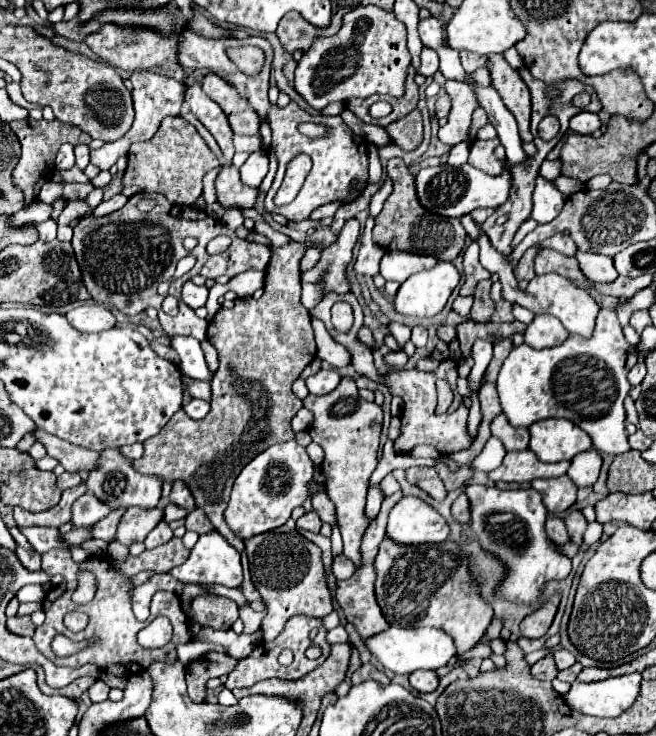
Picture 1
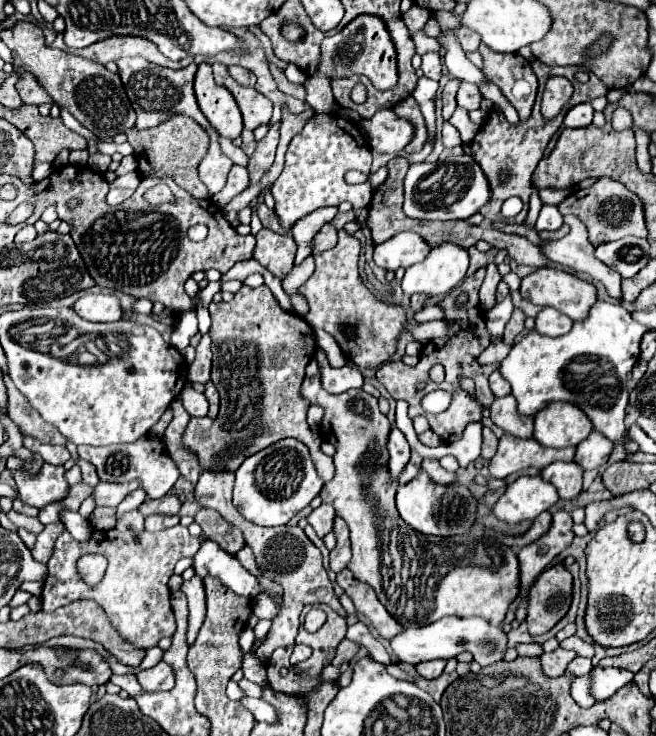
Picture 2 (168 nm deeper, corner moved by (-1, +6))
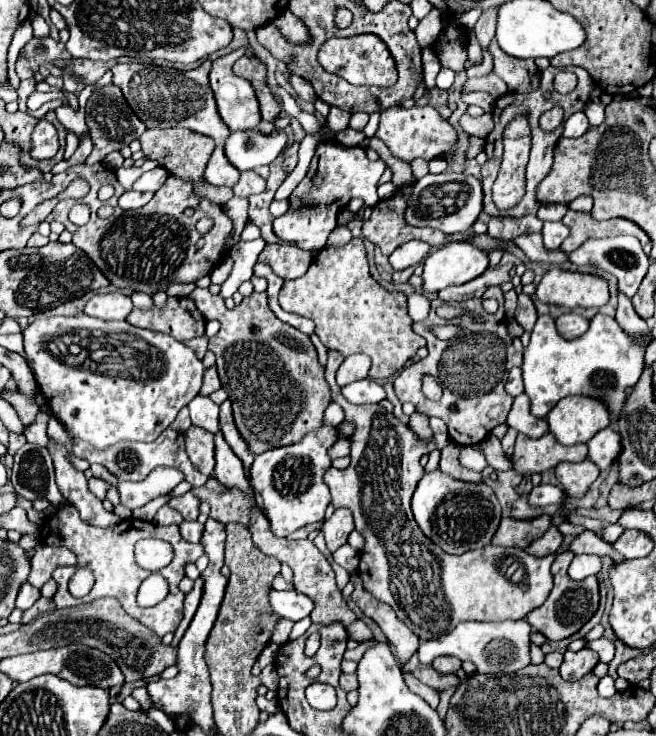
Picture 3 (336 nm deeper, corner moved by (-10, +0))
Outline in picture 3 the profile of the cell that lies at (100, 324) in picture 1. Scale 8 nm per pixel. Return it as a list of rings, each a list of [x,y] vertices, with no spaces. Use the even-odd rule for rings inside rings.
[[[113,291],[113,293],[99,293],[91,297],[91,301],[85,305],[83,311],[103,321],[123,321],[131,313],[131,309],[133,309],[131,299],[121,291]]]

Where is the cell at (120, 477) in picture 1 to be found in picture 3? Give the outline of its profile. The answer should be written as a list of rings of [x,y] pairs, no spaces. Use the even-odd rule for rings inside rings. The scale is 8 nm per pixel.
[[[165,429],[155,441],[151,443],[119,443],[119,445],[113,445],[111,449],[105,449],[103,453],[99,453],[97,449],[91,449],[91,445],[87,445],[85,441],[79,441],[75,439],[73,443],[73,453],[81,459],[87,459],[89,463],[99,463],[103,467],[109,469],[109,473],[113,473],[119,481],[143,481],[155,467],[177,467],[183,475],[185,475],[185,481],[191,483],[191,487],[201,487],[205,485],[207,477],[203,477],[189,461],[187,453],[185,453],[185,441],[183,441],[183,433],[177,433],[177,431],[171,431],[171,429]]]

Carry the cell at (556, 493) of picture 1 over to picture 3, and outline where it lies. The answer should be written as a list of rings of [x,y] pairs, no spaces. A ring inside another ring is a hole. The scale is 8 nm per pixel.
[[[589,459],[581,463],[559,463],[555,467],[555,473],[569,499],[583,499],[591,483],[599,477],[597,465],[591,463]]]

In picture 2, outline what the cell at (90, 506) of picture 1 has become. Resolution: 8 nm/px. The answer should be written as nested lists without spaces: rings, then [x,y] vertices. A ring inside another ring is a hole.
[[[98,483],[94,497],[98,507],[100,505],[110,505],[110,507],[118,507],[118,503],[130,493],[138,489],[138,483]]]

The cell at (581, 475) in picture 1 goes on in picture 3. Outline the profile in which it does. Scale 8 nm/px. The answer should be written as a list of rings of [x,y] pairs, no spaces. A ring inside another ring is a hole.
[[[613,427],[601,429],[593,439],[587,441],[589,457],[599,469],[609,469],[621,453],[621,437]]]

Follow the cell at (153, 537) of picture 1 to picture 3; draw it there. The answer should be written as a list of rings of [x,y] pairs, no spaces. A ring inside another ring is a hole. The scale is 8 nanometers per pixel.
[[[163,505],[163,507],[155,513],[153,523],[157,523],[157,525],[181,525],[181,523],[183,523],[183,517],[181,517],[181,513],[175,513],[175,509]]]

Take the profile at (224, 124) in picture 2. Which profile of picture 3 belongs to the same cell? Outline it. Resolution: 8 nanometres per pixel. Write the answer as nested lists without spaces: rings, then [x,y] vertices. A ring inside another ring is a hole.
[[[243,49],[215,59],[209,73],[209,83],[217,101],[219,115],[231,131],[255,129],[261,121],[259,103],[253,93],[253,87],[245,79],[235,77],[231,73],[231,65],[241,55]]]

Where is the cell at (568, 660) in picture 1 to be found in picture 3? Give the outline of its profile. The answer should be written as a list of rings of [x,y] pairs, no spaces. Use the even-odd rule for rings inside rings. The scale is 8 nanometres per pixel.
[[[601,637],[601,639],[597,639],[597,641],[587,641],[585,647],[591,649],[591,651],[595,651],[595,653],[599,655],[599,661],[603,661],[603,663],[609,663],[609,661],[613,659],[613,655],[615,655],[613,643],[607,641],[605,637]]]

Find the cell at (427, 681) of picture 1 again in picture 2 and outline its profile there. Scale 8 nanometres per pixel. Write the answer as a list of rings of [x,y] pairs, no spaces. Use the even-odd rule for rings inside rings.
[[[438,659],[438,661],[424,661],[424,663],[418,663],[418,665],[416,665],[416,671],[418,671],[422,677],[426,677],[426,679],[436,679],[436,677],[442,675],[444,667],[446,667],[446,659],[444,659],[444,661]]]

